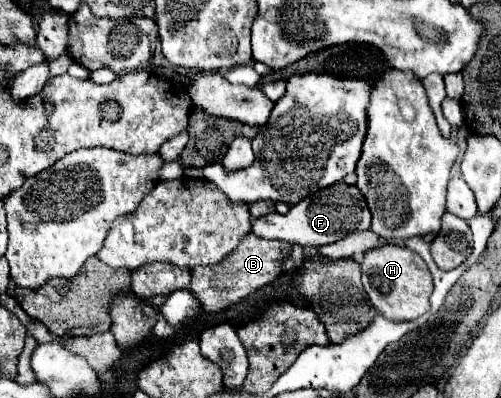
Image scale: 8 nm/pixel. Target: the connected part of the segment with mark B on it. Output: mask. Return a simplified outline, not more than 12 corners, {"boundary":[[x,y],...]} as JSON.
{"boundary":[[244,236],[190,292],[220,312],[282,274],[292,244]]}

